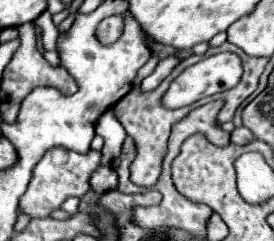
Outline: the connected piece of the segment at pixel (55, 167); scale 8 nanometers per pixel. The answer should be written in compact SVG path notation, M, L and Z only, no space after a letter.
M55 147L55 149L47 151L47 155L35 167L33 179L31 179L25 195L21 197L21 203L19 203L21 211L35 219L51 217L53 211L61 209L61 205L65 203L67 197L71 197L71 195L81 197L89 191L89 177L99 165L101 165L101 151L95 151L95 149L89 149L87 153L67 151L63 147Z

